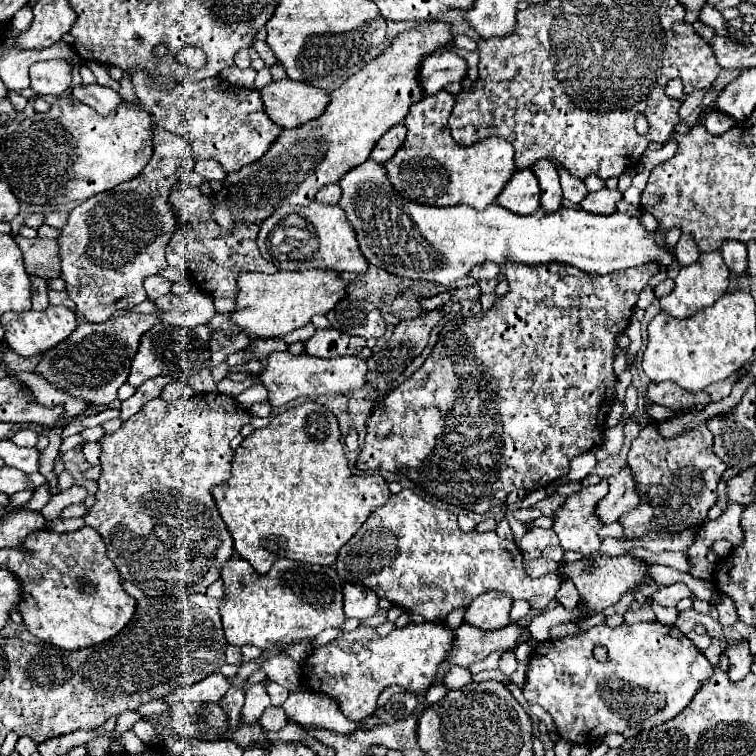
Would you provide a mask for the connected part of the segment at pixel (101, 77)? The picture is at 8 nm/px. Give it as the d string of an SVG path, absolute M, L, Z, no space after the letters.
M88 61L87 66L94 74L94 77L96 77L98 83L102 83L102 85L110 85L114 91L119 91L120 82L114 81L114 79L108 77L108 70L105 64L98 63L97 61Z

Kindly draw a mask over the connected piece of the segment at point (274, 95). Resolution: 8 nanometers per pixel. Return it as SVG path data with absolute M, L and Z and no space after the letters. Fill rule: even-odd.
M290 79L264 85L260 89L260 97L264 101L266 115L282 129L294 129L316 119L330 101L326 91Z

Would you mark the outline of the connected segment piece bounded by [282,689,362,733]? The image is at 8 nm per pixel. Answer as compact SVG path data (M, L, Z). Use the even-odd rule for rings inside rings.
M308 689L290 691L282 709L292 723L298 723L302 727L322 727L334 733L350 733L362 727L360 723L346 719L332 697Z

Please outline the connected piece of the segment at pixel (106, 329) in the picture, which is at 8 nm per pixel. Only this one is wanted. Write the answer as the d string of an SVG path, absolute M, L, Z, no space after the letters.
M134 312L108 319L104 323L80 323L68 339L42 353L34 373L42 375L50 385L76 399L84 399L94 405L108 405L116 399L116 391L128 379L130 363L136 355L142 333L156 323L156 315L150 315L148 322L145 322L142 313Z

